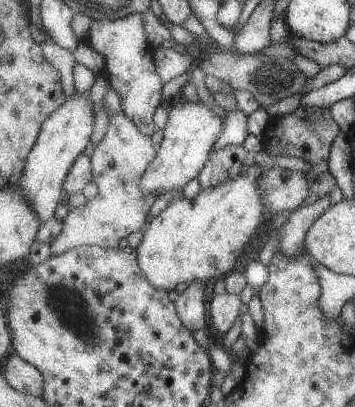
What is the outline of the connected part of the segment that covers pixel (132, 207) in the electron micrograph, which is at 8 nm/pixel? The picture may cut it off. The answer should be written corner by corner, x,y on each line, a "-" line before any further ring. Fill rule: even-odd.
109,83
101,103
112,113
111,123
107,135
92,153
92,181
98,185
100,192
85,205
69,210
62,220
63,231
52,243
53,256
79,246
116,248
123,237
129,237
135,231
143,231
148,225
147,217
158,195
155,192
146,194
142,189
142,179
157,157
160,145
153,143
151,136
144,134
124,112
123,100
122,95

